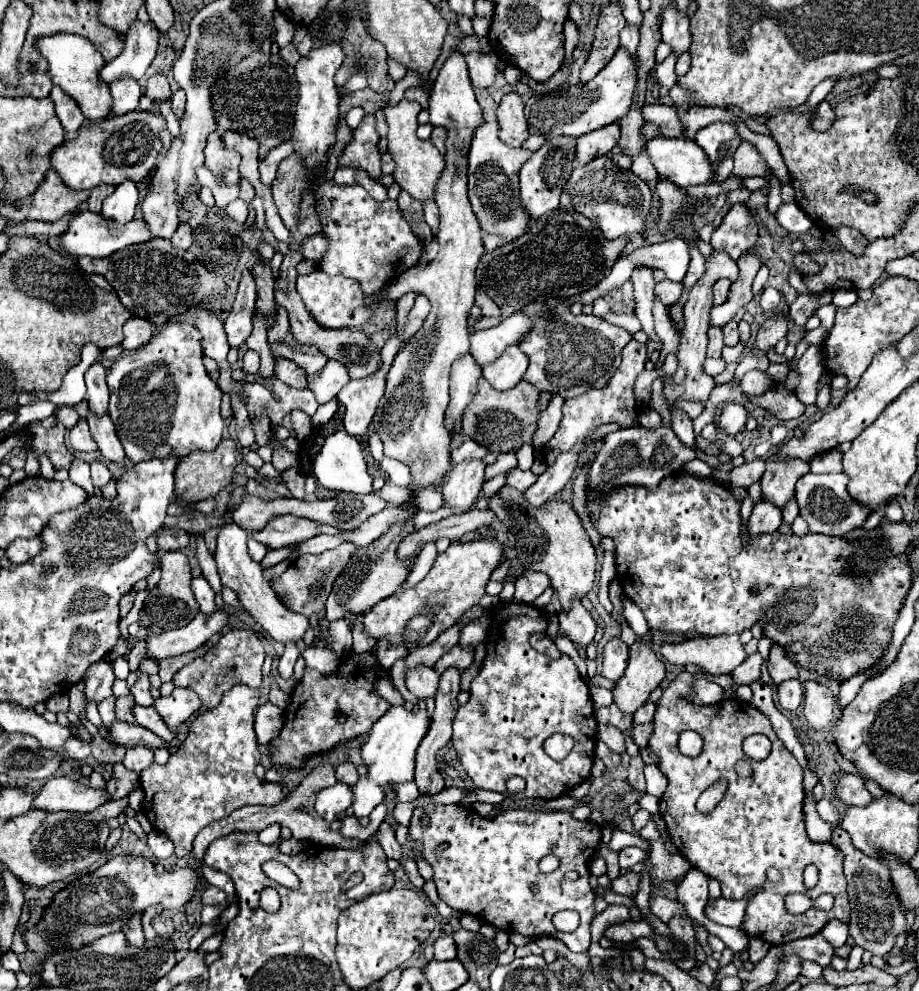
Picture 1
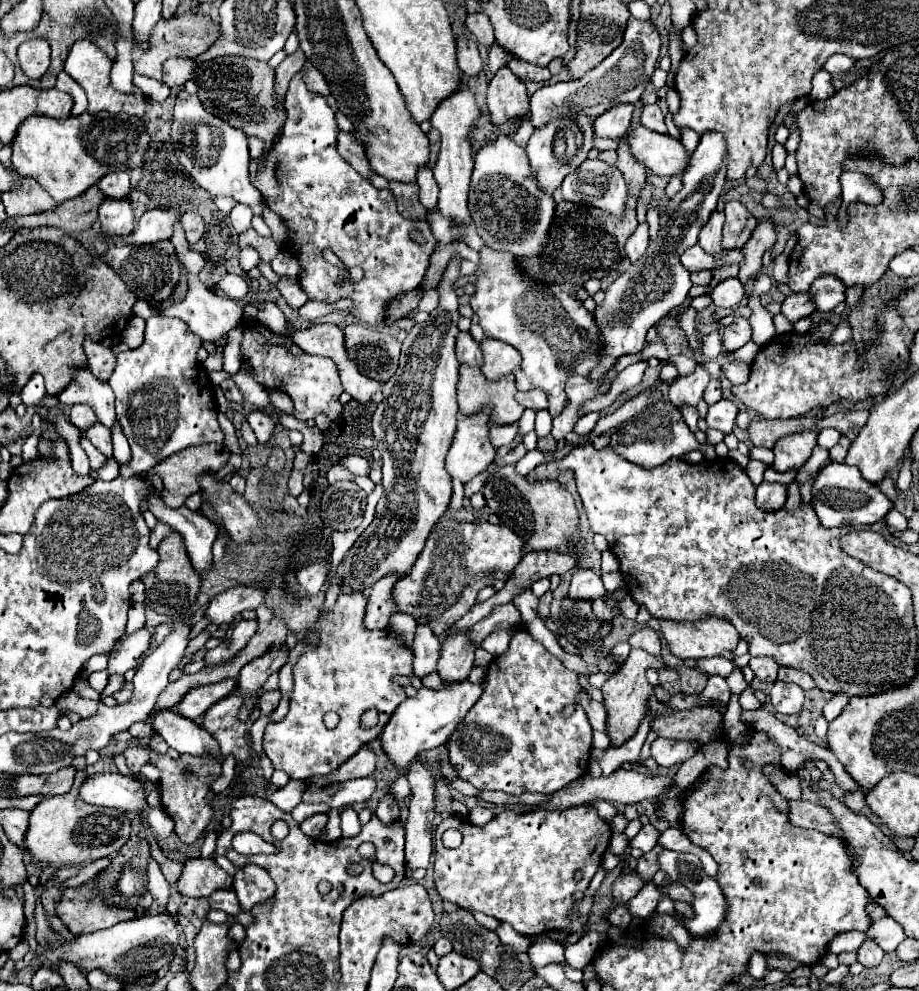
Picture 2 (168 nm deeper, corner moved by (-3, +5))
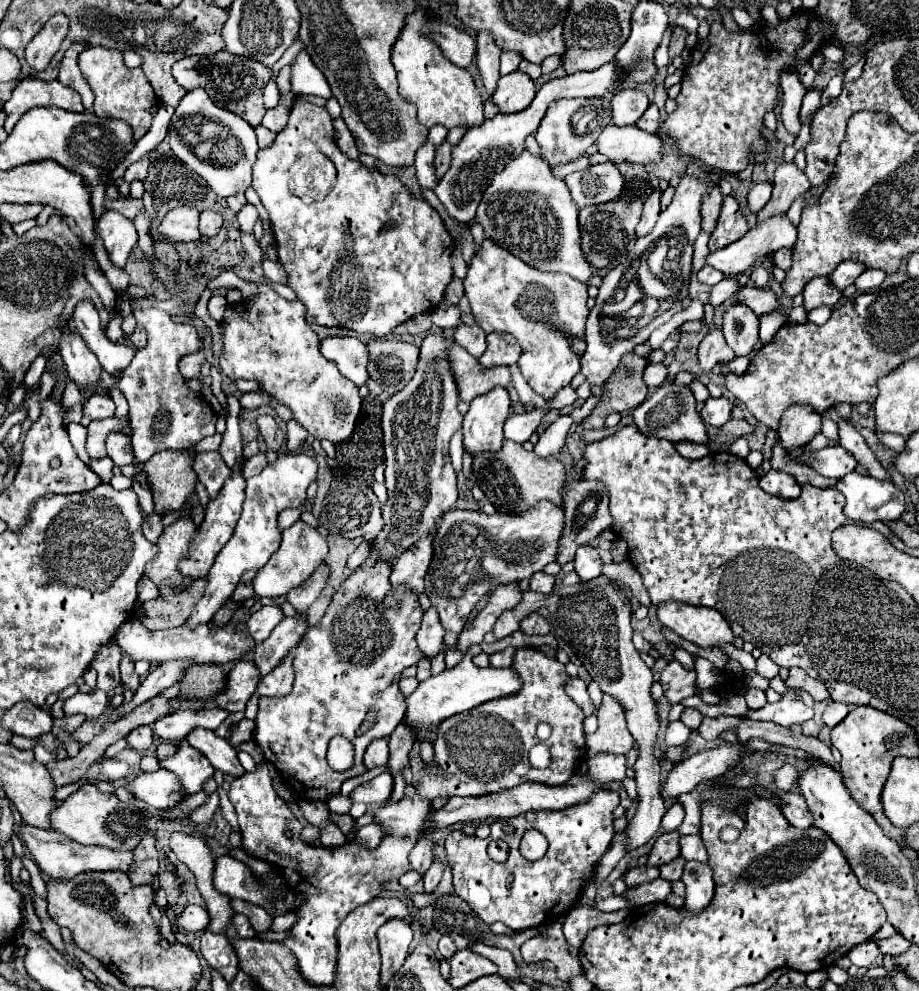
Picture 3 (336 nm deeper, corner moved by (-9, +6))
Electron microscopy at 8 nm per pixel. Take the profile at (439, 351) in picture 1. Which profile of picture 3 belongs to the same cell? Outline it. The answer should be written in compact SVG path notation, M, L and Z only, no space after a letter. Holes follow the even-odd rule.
M427 333L415 377L383 405L381 427L385 435L385 485L389 499L383 505L385 529L373 541L377 559L393 561L415 541L427 537L441 513L447 513L457 501L457 477L449 461L449 439L463 421L457 411L457 401L459 393L449 369L445 339ZM419 449L423 449L423 477L409 477L415 475L419 465Z

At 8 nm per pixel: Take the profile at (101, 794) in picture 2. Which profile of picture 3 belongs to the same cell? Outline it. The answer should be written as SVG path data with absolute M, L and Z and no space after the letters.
M159 769L153 773L141 773L127 789L153 809L173 809L187 795L175 773Z

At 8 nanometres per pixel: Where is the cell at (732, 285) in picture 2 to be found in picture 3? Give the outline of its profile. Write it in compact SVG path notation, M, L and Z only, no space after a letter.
M745 285L739 293L733 295L733 301L741 301L745 303L757 317L761 315L767 315L767 313L781 313L783 317L787 317L787 313L783 311L777 295L771 291L771 289L757 289L757 287L751 287L751 285Z

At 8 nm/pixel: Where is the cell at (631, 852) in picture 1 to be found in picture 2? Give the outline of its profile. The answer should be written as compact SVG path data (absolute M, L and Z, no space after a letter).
M647 824L647 826L643 826L641 832L629 842L629 846L631 846L633 850L641 850L641 852L645 854L645 852L651 852L651 850L655 848L657 838L659 838L659 832L657 832L651 824Z

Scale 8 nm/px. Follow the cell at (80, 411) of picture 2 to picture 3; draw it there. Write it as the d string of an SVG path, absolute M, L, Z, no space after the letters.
M93 395L85 403L85 415L89 415L91 419L113 417L113 413L115 413L115 405L109 395Z

